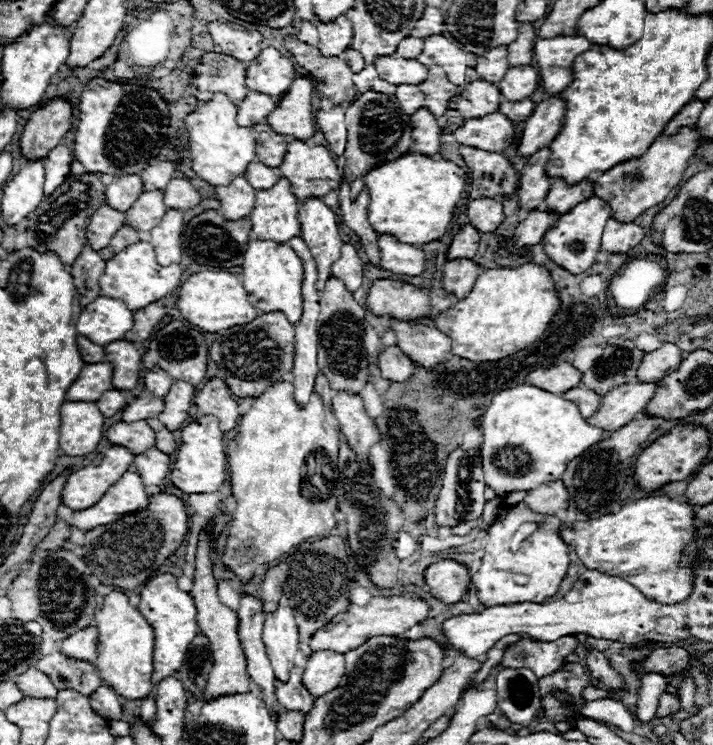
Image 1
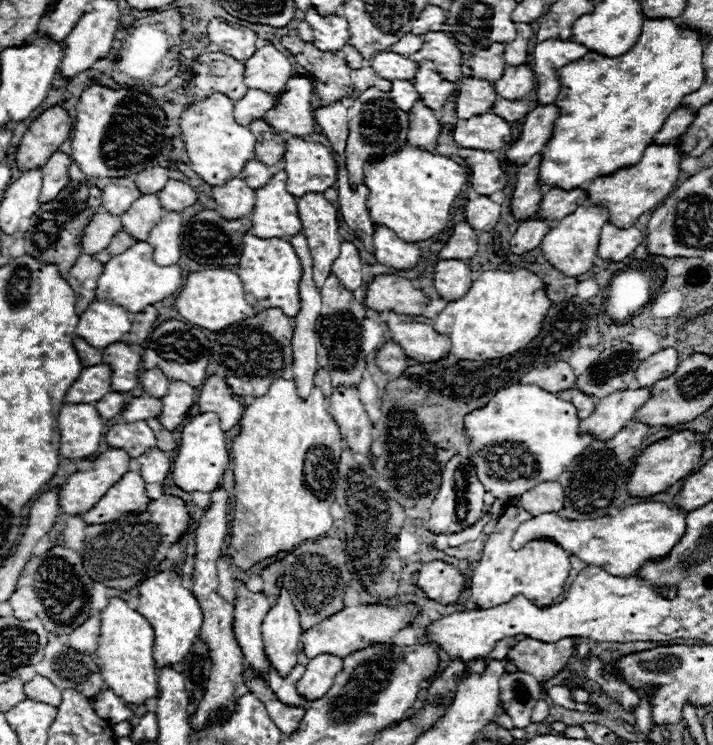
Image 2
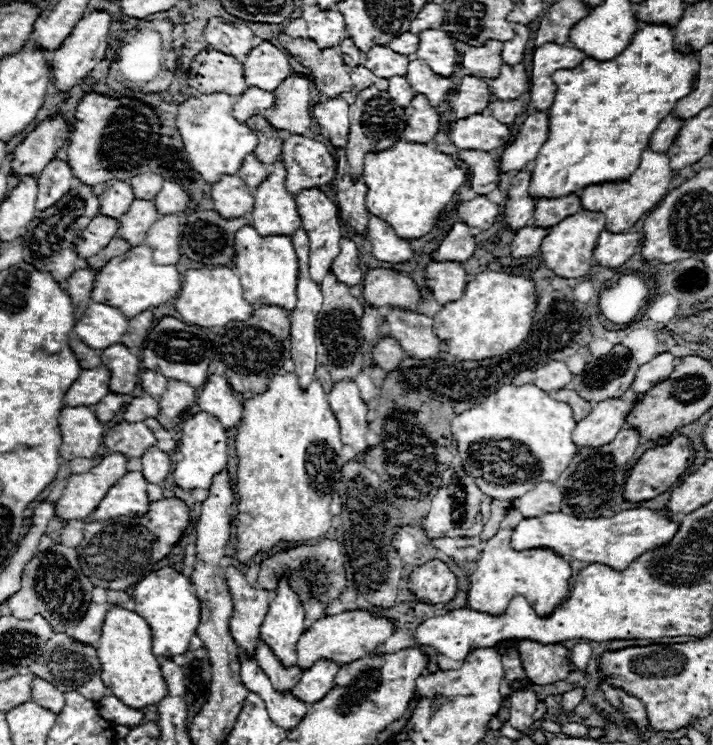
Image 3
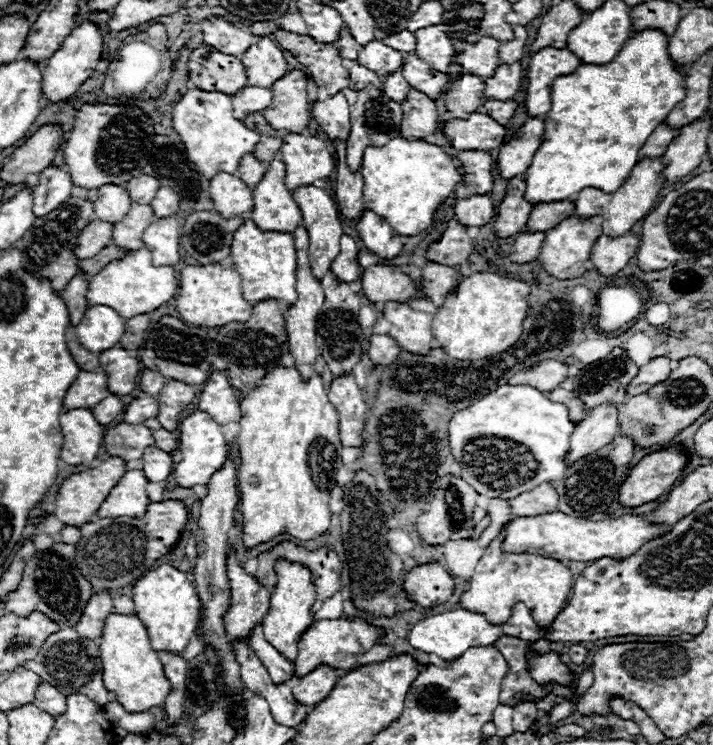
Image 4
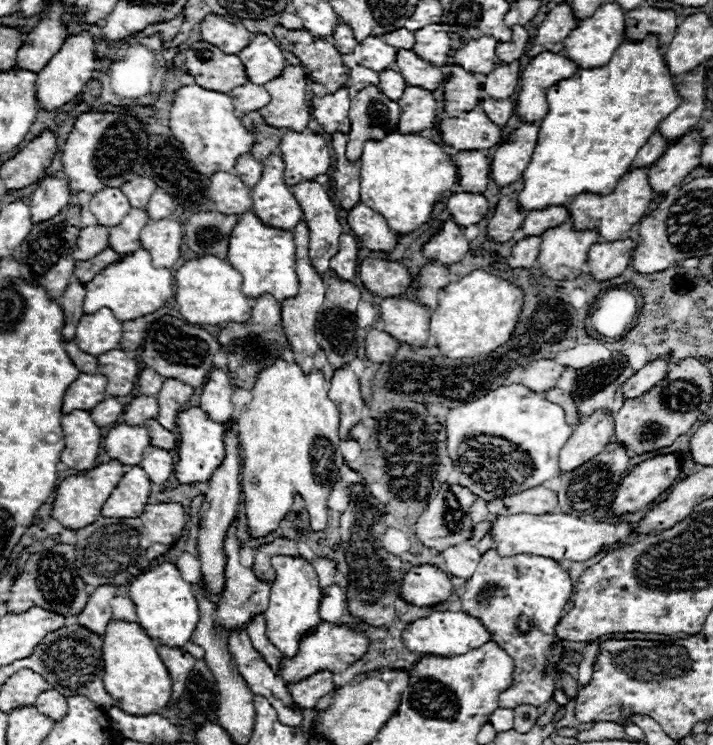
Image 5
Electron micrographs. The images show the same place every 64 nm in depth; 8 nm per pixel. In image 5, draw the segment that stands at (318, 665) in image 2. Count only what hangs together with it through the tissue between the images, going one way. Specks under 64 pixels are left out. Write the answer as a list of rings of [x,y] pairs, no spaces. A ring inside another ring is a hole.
[[[322,670],[322,672],[316,672],[316,674],[296,682],[296,684],[290,684],[292,700],[300,708],[316,708],[318,700],[336,688],[332,676],[334,676],[332,672]]]

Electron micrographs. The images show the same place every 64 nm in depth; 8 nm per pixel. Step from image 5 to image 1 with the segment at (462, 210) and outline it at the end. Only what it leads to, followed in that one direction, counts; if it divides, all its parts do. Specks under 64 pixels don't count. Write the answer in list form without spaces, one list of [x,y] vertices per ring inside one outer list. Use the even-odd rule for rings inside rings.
[[[492,198],[472,200],[468,204],[468,218],[470,218],[470,224],[476,226],[476,230],[480,230],[482,234],[494,232],[504,220],[502,204],[492,200]]]

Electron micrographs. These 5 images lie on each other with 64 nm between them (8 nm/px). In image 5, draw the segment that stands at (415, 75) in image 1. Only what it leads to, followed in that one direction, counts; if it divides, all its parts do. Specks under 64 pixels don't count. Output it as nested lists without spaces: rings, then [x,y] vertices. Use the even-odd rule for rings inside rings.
[[[370,36],[362,44],[358,44],[354,58],[358,64],[372,68],[374,72],[382,72],[388,68],[396,68],[396,48],[388,46],[382,38]]]

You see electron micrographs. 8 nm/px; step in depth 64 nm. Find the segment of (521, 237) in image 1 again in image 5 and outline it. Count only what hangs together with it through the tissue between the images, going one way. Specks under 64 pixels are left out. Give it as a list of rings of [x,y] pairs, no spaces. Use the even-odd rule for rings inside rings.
[[[526,236],[526,238],[518,240],[512,246],[508,264],[512,268],[532,268],[538,258],[538,252],[540,252],[540,242],[542,242],[542,236]]]

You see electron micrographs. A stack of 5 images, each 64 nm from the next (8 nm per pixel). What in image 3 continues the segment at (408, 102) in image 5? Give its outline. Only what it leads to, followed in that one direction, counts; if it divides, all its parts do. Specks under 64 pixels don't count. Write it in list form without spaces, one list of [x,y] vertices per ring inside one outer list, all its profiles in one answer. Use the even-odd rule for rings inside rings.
[[[416,94],[406,112],[408,112],[408,128],[404,130],[404,140],[418,144],[428,144],[430,140],[434,140],[434,136],[440,130],[440,118],[436,110],[428,104],[428,100]]]

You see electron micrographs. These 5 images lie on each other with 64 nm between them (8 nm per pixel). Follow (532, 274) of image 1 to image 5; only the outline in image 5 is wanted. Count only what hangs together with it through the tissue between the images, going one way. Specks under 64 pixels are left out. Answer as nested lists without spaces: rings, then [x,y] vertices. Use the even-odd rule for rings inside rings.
[[[474,270],[438,294],[438,308],[430,318],[430,336],[440,352],[452,360],[490,354],[512,338],[522,306],[522,288],[484,270]]]

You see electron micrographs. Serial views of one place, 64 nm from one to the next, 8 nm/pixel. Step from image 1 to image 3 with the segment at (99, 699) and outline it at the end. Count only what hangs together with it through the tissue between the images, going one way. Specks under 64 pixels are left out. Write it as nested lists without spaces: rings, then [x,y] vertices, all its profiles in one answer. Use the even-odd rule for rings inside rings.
[[[114,694],[104,696],[102,700],[96,702],[96,708],[100,712],[100,716],[104,716],[104,720],[108,720],[112,726],[118,724],[126,724],[126,726],[136,726],[142,722],[144,714],[140,710],[128,708],[126,704],[122,704]]]

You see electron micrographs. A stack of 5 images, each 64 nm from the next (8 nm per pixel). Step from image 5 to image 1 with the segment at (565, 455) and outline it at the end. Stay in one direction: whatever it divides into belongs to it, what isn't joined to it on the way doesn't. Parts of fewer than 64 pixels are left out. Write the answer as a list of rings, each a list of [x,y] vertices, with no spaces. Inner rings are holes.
[[[628,382],[616,386],[602,398],[600,410],[588,418],[590,424],[604,428],[606,432],[614,432],[616,428],[628,424],[644,410],[644,406],[652,400],[656,392],[654,382]]]

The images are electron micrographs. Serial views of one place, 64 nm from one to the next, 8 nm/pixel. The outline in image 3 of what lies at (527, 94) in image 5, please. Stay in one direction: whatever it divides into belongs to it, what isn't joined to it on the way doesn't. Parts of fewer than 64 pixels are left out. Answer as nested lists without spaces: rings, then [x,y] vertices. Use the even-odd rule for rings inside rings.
[[[548,42],[544,46],[538,46],[534,50],[532,58],[532,106],[536,110],[548,110],[556,96],[556,84],[552,80],[552,74],[560,68],[574,68],[578,66],[586,54],[574,46]]]

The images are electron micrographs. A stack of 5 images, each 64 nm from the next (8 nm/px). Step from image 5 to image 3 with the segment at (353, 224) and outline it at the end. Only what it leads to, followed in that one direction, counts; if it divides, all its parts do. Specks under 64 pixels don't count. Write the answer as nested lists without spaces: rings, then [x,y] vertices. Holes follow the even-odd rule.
[[[370,216],[370,250],[372,256],[380,262],[390,262],[390,264],[402,264],[412,260],[414,250],[412,246],[398,238],[396,232],[392,230],[390,224],[386,224],[384,220],[380,220],[378,216]]]

